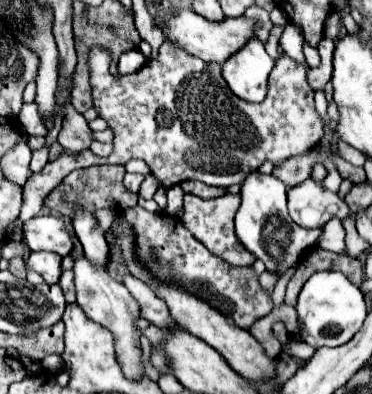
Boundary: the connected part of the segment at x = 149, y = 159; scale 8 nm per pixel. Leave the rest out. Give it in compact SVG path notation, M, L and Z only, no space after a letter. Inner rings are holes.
M164 42L158 58L130 76L114 78L108 72L110 61L110 50L102 46L90 50L88 68L94 108L114 132L112 154L96 158L89 149L78 156L62 154L48 162L40 174L32 174L24 184L22 222L38 216L48 192L74 168L125 165L133 158L144 160L160 182L154 200L164 210L166 190L174 184L198 180L208 186L228 188L240 184L252 170L258 170L264 160L280 164L286 158L308 152L308 148L324 136L324 120L314 108L314 90L306 82L306 68L290 56L282 56L276 62L268 84L268 96L260 104L248 104L234 96L220 74L220 64L208 64L180 50L180 46L172 46L172 42ZM190 164L194 164L194 168Z

